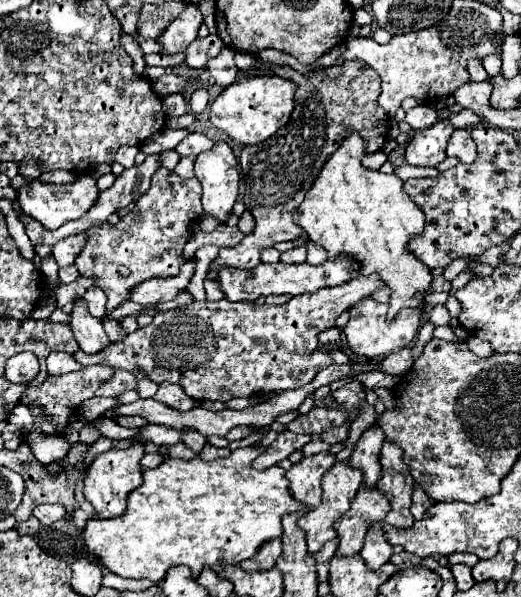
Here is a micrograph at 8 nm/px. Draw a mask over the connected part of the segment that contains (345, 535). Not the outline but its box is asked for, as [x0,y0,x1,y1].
[336,488,388,556]

